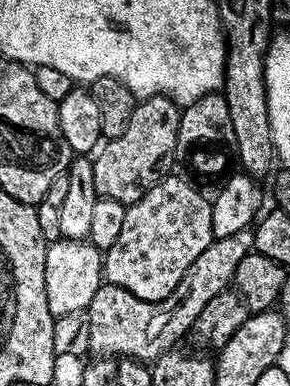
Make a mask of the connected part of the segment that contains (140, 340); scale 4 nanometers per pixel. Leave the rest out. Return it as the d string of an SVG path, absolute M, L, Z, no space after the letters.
M251 229L233 233L229 237L214 238L209 247L197 257L197 261L189 266L180 284L164 300L156 303L141 300L115 284L104 282L97 293L93 293L93 301L86 310L91 351L99 357L124 355L140 361L160 359L178 344L175 342L182 335L186 336L195 326L205 304L217 297L217 293L232 286L237 265L241 265L241 257L248 255L254 246L255 233Z

